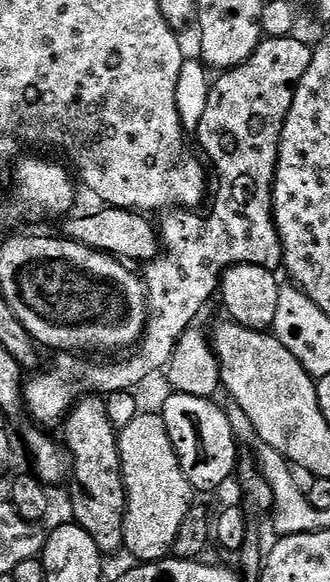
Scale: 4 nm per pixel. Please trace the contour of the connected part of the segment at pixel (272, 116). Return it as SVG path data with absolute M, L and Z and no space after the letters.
M289 35L284 37L274 37L274 38L264 38L261 39L259 46L254 50L254 54L250 54L250 58L246 62L242 62L236 68L230 68L219 73L220 76L216 81L213 82L212 86L207 89L206 94L212 97L212 108L208 109L208 112L212 112L212 140L208 140L208 116L199 113L198 118L204 121L204 128L199 125L195 125L194 136L198 141L199 147L204 150L205 154L208 155L207 163L213 164L216 167L216 172L221 176L222 179L226 180L223 182L222 186L219 188L216 194L216 202L212 208L212 214L204 220L194 220L195 213L190 210L177 209L169 211L165 216L167 216L163 222L160 222L159 234L161 237L161 247L160 253L154 259L147 261L144 268L145 272L142 272L142 279L144 281L145 292L147 294L147 304L148 304L148 321L144 326L144 333L137 341L135 348L131 351L132 355L126 360L116 362L114 364L87 364L87 359L81 358L76 354L60 354L55 358L56 361L49 366L45 372L37 371L35 374L37 376L27 377L26 383L22 388L22 404L26 409L28 407L28 412L37 420L37 425L43 426L45 429L52 430L52 427L59 425L61 421L67 417L68 413L71 412L72 407L79 402L79 400L84 399L85 396L99 396L101 398L107 398L110 394L118 392L128 392L135 391L146 378L150 377L152 374L160 371L160 373L167 367L169 361L172 360L173 351L177 346L177 340L182 336L185 330L191 327L195 322L196 316L203 310L204 306L209 302L210 298L219 291L220 277L223 272L232 268L234 265L254 265L262 266L263 269L270 269L272 271L279 271L283 267L284 263L284 244L281 242L280 235L277 232L276 222L272 216L272 182L276 179L276 163L278 162L278 150L280 149L280 139L282 138L282 126L286 122L286 114L290 114L290 106L292 105L292 94L296 91L298 82L302 82L302 78L306 74L306 70L310 70L310 62L312 61L313 49L311 47L307 48L300 40L295 40L295 35Z

